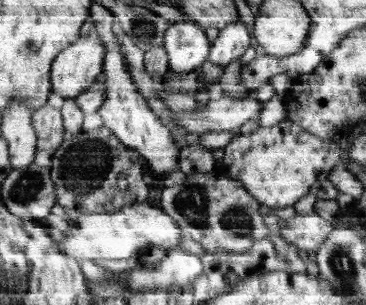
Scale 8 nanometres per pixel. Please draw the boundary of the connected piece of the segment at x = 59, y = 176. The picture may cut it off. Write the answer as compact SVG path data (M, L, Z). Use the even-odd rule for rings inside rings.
M98 128L98 130L90 130L90 132L80 132L74 134L72 138L66 138L66 142L58 148L58 152L50 158L52 160L52 180L50 184L56 186L56 194L58 194L58 204L66 210L66 218L78 218L80 214L112 214L112 212L120 212L120 208L128 208L132 204L146 204L148 202L148 194L150 194L150 184L144 182L144 178L148 178L146 172L146 160L142 158L140 152L132 150L130 146L126 146L112 128Z

